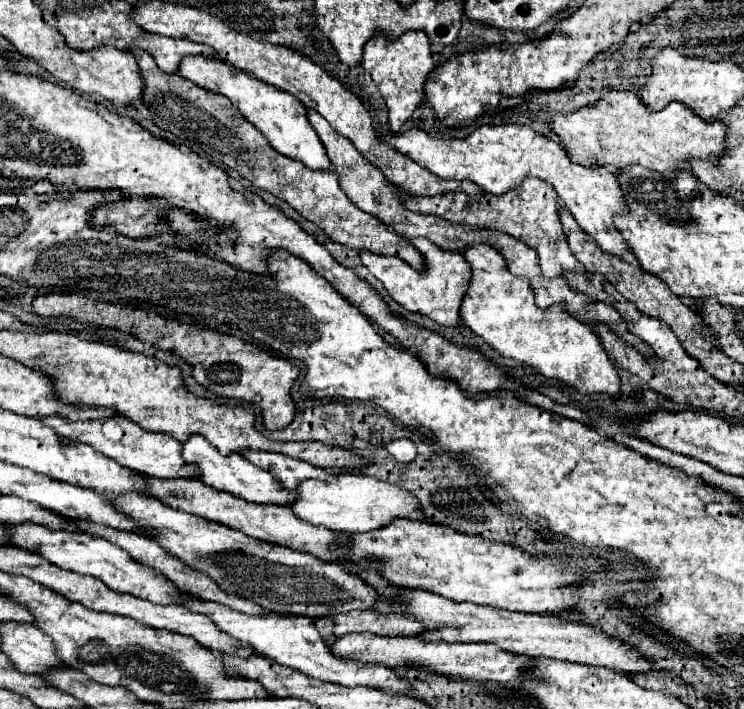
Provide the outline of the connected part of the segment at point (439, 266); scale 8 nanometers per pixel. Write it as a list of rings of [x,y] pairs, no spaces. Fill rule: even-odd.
[[[424,237],[410,239],[408,243],[420,251],[420,255],[426,261],[426,269],[416,271],[398,257],[382,257],[382,255],[374,255],[370,251],[358,251],[358,253],[360,253],[362,265],[368,267],[368,271],[376,279],[382,281],[388,295],[396,303],[400,303],[402,307],[406,307],[414,313],[426,315],[426,317],[438,321],[440,325],[446,325],[446,327],[460,325],[458,323],[460,321],[460,303],[462,303],[464,293],[468,291],[468,283],[472,277],[468,261],[462,257],[462,253],[444,251],[438,245],[434,245],[430,239],[424,239]]]

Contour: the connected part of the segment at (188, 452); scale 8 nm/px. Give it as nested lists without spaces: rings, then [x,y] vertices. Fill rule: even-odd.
[[[190,437],[184,443],[184,457],[188,463],[196,463],[200,467],[202,473],[202,481],[206,485],[212,485],[220,491],[232,493],[240,499],[246,499],[250,503],[272,503],[272,505],[286,505],[286,501],[290,501],[290,493],[286,493],[286,489],[278,489],[278,481],[274,481],[274,477],[270,473],[266,473],[264,469],[258,469],[256,465],[250,465],[250,461],[246,461],[246,457],[242,457],[240,453],[232,453],[232,455],[222,455],[218,453],[218,449],[214,449],[204,437]]]

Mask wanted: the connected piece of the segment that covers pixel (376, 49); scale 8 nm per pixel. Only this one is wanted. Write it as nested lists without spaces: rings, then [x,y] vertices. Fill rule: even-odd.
[[[380,31],[364,47],[362,67],[370,71],[372,81],[378,85],[386,105],[388,105],[388,123],[394,133],[400,131],[404,121],[424,99],[424,83],[428,73],[434,69],[430,41],[424,31],[406,31],[398,39],[390,41]]]

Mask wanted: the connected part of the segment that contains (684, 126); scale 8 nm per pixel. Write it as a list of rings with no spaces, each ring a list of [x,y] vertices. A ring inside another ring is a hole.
[[[610,91],[594,105],[582,107],[570,115],[556,115],[550,125],[574,163],[584,167],[608,167],[610,171],[638,163],[664,177],[674,177],[676,169],[690,157],[716,161],[726,143],[726,125],[720,121],[702,121],[686,109],[686,105],[676,101],[652,113],[632,91]]]

